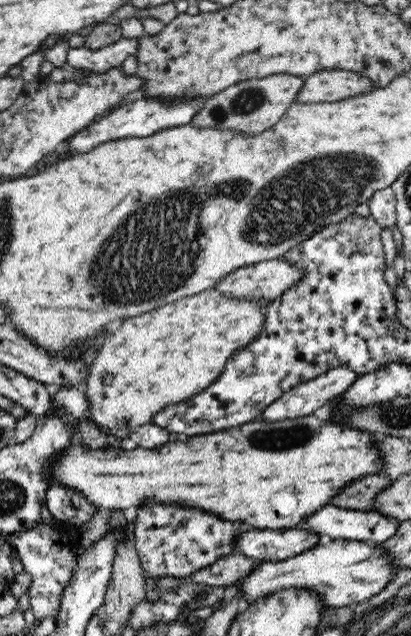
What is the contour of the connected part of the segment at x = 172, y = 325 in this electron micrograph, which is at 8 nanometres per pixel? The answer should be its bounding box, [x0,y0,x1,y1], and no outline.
[82,288,269,439]

